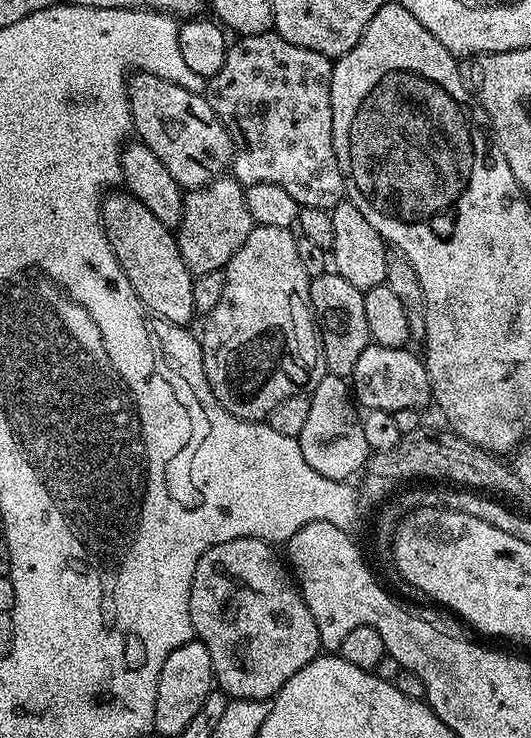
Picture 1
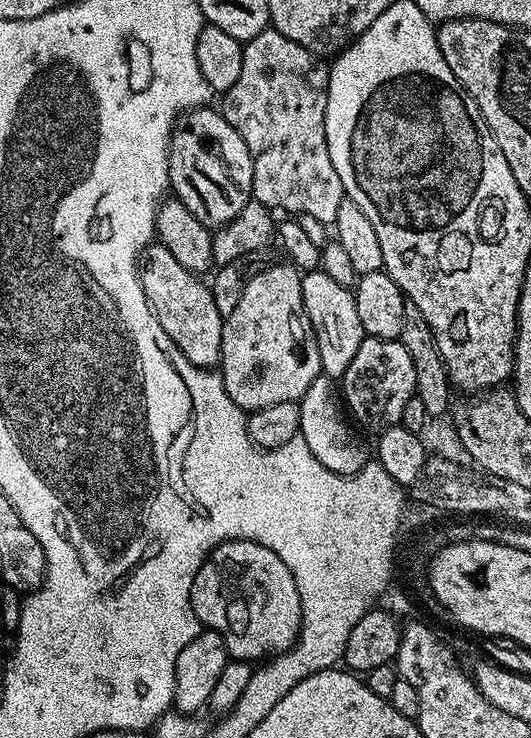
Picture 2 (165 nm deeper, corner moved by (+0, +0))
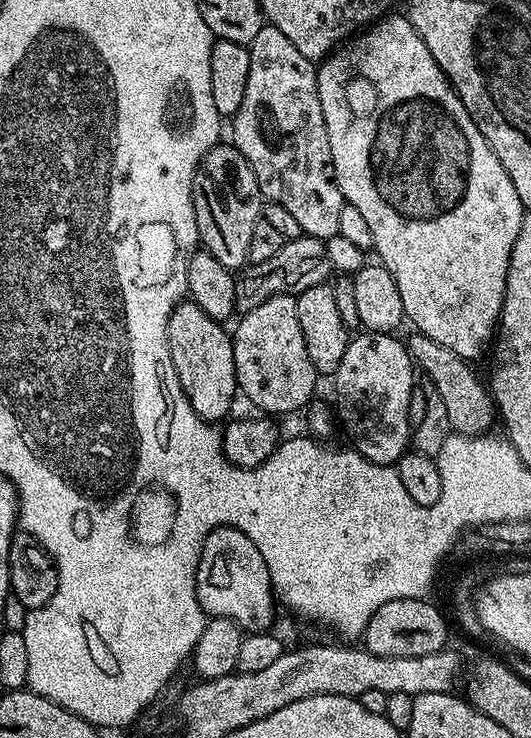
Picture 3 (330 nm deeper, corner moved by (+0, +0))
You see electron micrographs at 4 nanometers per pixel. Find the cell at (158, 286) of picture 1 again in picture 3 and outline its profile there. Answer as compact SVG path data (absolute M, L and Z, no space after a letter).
M191 302L177 304L168 319L170 358L174 362L178 382L190 406L194 406L205 422L223 421L232 408L232 399L238 396L232 337L229 329L224 328L227 327L221 321L210 318L206 310Z

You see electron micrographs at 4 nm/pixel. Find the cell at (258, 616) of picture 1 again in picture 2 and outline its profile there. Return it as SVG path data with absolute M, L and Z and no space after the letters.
M226 540L208 553L194 578L192 609L205 629L218 633L226 642L226 651L234 660L263 662L287 653L300 634L302 606L294 574L290 574L286 562L274 550L253 540Z

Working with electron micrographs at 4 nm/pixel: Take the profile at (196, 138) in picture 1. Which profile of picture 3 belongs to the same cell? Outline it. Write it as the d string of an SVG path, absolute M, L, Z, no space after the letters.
M231 143L216 144L200 161L196 183L192 185L192 201L200 244L214 254L222 266L229 270L243 269L248 264L254 226L262 218L262 197L250 162L246 162L246 158Z

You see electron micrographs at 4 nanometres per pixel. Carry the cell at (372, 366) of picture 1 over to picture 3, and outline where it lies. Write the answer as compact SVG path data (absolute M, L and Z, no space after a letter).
M367 330L359 334L349 339L334 377L334 412L339 423L344 423L344 432L352 439L355 451L370 462L392 466L410 448L408 411L414 387L414 361L405 341L395 340L395 335Z

